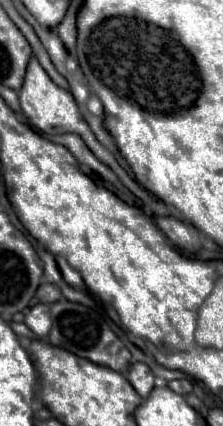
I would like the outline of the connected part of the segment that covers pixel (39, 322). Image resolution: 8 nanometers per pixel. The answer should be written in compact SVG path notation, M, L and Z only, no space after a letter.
M34 305L28 313L26 313L26 319L24 323L34 331L36 337L46 337L50 327L52 327L52 321L50 321L50 307L48 305Z

